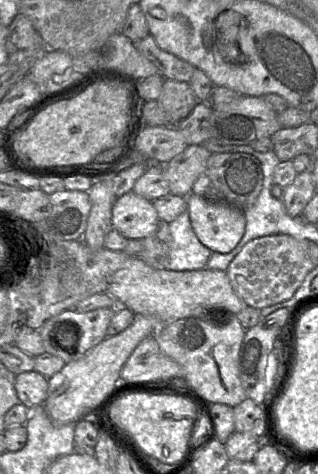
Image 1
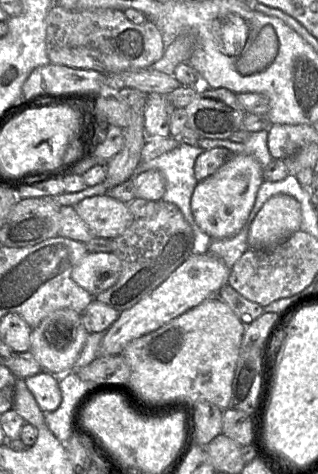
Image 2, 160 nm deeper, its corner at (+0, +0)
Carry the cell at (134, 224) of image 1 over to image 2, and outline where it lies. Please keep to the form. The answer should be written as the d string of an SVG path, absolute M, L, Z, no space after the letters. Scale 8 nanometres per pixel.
M108 194L86 197L73 207L94 236L107 239L121 235L135 219L128 204Z

